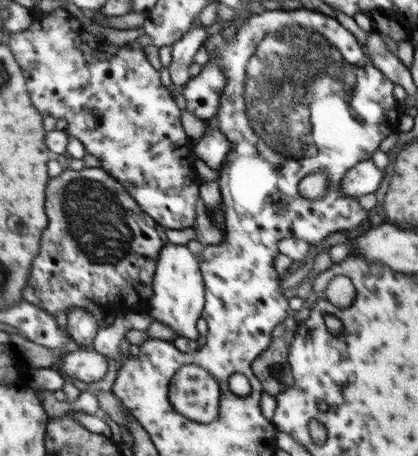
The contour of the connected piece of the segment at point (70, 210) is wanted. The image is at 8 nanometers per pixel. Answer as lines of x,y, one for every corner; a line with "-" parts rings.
100,167
65,168
46,186
46,214
48,228
42,234
40,254
32,260
23,291
26,301
49,311
54,317
60,312
68,314
76,306
92,311
98,319
105,319
111,311
150,310
156,261
160,249
169,242
166,227
142,211
118,179

